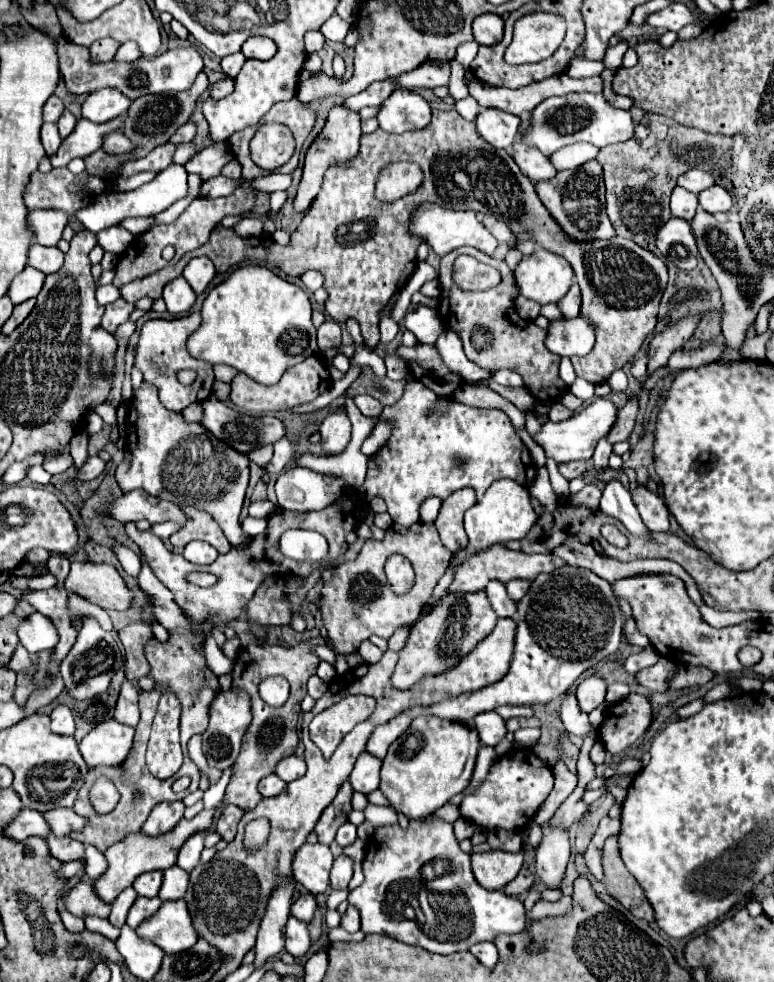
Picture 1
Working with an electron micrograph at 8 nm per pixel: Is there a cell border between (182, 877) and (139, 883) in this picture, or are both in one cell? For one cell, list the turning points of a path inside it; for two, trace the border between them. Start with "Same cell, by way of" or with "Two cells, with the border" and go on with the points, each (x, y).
Two cells, with the border (158, 895), (163, 882), (163, 871)

